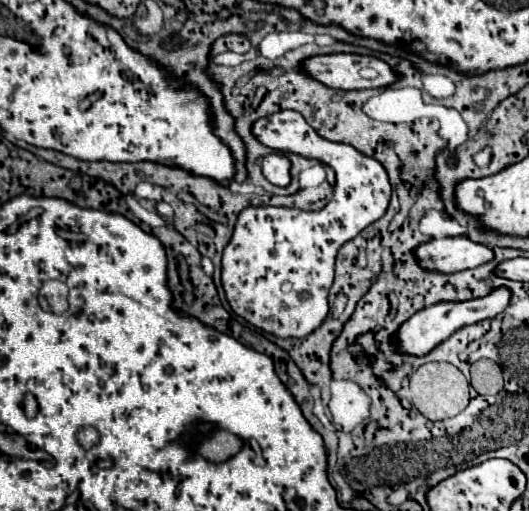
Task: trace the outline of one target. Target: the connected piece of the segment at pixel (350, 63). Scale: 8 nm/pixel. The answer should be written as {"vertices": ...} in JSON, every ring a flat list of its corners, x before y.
{"vertices":[[315,55,315,57,305,59,301,63,301,69,303,73,317,79,319,83,333,87,333,89,345,89,345,91,385,87,397,79,387,63,383,63,377,57,367,57,367,55]]}

